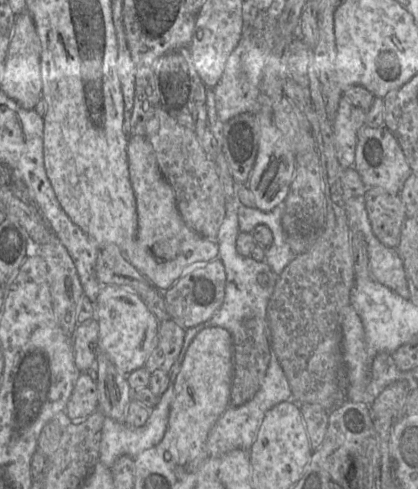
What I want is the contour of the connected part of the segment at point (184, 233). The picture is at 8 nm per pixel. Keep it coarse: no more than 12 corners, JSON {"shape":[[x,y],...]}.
{"shape":[[129,136],[137,231],[119,245],[159,291],[216,240],[182,220],[145,136]]}

